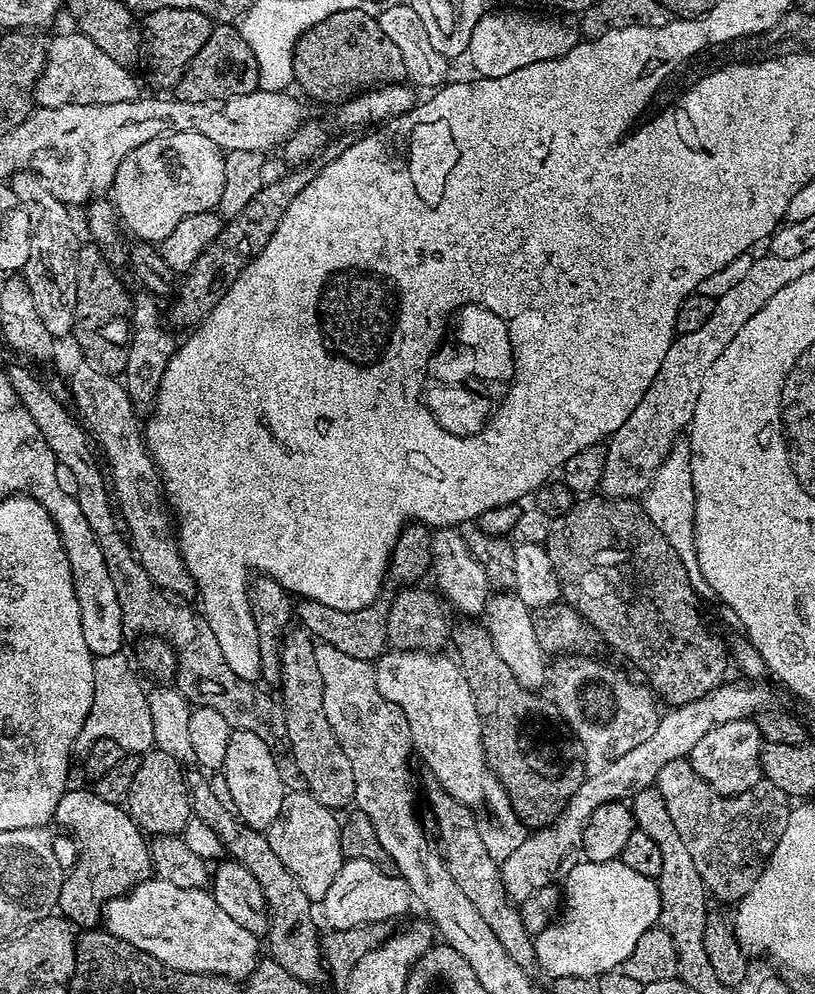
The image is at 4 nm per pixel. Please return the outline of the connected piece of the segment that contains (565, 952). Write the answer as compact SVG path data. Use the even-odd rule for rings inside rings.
M581 859L562 881L564 917L535 933L535 963L538 968L540 964L548 978L598 978L603 972L617 971L638 944L638 938L642 938L646 930L657 927L659 902L657 881L630 870L630 866L620 860L590 862Z

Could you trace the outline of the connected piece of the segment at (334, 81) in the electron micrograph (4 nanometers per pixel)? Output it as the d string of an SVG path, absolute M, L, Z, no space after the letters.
M341 7L340 11L330 14L322 22L309 26L296 42L292 51L294 62L295 83L308 96L322 100L326 104L339 105L353 94L359 93L365 86L379 84L395 84L406 77L406 65L402 63L402 53L398 46L390 42L390 37L384 33L379 19L360 8Z

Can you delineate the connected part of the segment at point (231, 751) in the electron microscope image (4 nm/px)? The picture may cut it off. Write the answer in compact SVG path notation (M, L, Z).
M233 731L230 746L226 746L226 762L222 769L224 775L223 791L228 791L227 799L237 816L246 826L266 830L278 818L284 801L284 780L278 774L278 766L274 754L258 738L258 734Z

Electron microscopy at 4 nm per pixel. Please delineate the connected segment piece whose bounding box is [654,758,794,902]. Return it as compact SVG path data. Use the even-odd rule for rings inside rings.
M688 758L666 762L654 787L662 794L670 822L674 822L686 851L690 858L694 858L694 866L705 889L713 897L716 895L720 900L731 902L738 902L750 894L778 846L782 830L786 830L786 822L794 807L790 797L763 778L750 790L723 796L694 771Z

